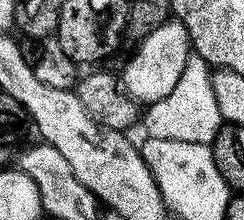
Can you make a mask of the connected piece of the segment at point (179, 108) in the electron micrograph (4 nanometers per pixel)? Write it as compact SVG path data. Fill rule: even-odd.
M194 53L188 54L186 65L182 70L181 77L178 78L177 85L161 101L150 104L146 110L148 111L146 115L144 112L143 123L145 119L147 137L212 144L220 127L223 125L223 118L217 108L216 97L213 94L210 72L210 66L201 56Z

